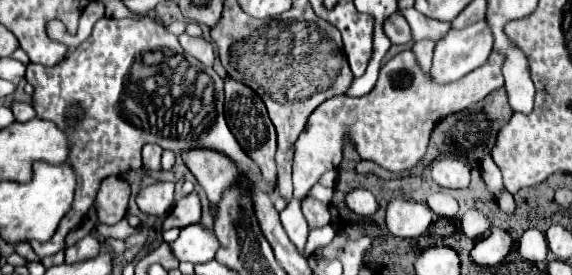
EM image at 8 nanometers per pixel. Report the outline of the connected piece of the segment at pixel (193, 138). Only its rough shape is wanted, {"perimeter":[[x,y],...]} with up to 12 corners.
{"perimeter":[[152,16],[100,18],[58,66],[26,66],[36,118],[70,136],[70,212],[146,142],[214,148],[262,180],[224,82]]}

